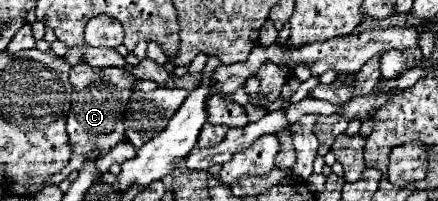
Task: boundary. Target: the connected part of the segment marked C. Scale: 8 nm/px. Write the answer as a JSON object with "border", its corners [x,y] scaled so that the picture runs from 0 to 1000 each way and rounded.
{"border":[[[185,303],[162,343],[158,403],[167,423],[167,473],[162,473],[162,542],[153,572],[153,662],[167,761],[176,771],[199,771],[208,751],[249,761],[272,701],[285,692],[285,632],[281,632],[285,532],[317,393],[308,393],[304,363],[295,363],[290,343],[267,333],[226,343]]]}

